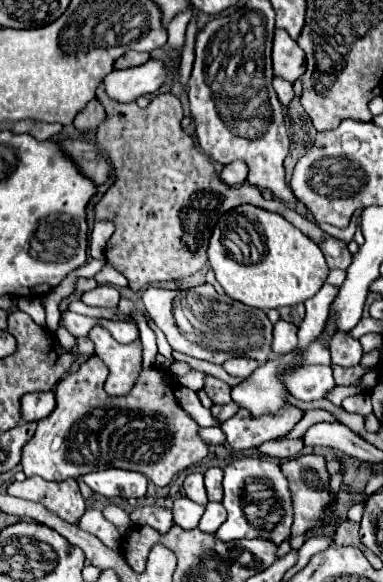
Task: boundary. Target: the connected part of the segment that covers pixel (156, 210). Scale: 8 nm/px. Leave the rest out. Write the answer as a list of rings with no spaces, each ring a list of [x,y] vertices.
[[[102,84],[96,88],[96,98],[106,108],[106,120],[96,130],[96,144],[110,158],[110,162],[114,166],[114,174],[116,174],[114,184],[110,186],[110,190],[102,196],[102,200],[96,206],[96,218],[98,220],[102,220],[102,218],[114,220],[116,232],[108,240],[106,258],[118,272],[122,272],[128,278],[130,288],[134,292],[144,290],[146,286],[150,286],[154,282],[178,280],[178,278],[186,278],[186,276],[198,272],[208,262],[206,246],[208,246],[208,240],[212,236],[212,230],[214,230],[216,222],[220,220],[220,216],[224,216],[226,212],[230,212],[230,210],[234,210],[236,206],[242,206],[242,204],[252,204],[252,206],[258,206],[258,208],[264,208],[264,210],[270,210],[270,212],[276,212],[276,214],[284,216],[292,226],[302,230],[308,238],[312,238],[318,244],[318,248],[324,252],[326,264],[330,268],[346,270],[350,266],[352,254],[348,250],[348,242],[338,240],[334,236],[328,236],[318,226],[308,222],[304,216],[290,210],[284,202],[264,200],[256,186],[242,184],[242,186],[232,188],[232,186],[224,184],[218,178],[218,172],[216,172],[214,164],[210,162],[210,158],[204,152],[200,152],[196,148],[194,140],[182,130],[182,126],[180,126],[180,122],[184,118],[182,116],[182,106],[180,106],[180,100],[174,94],[154,96],[152,104],[146,110],[142,110],[136,102],[120,104],[120,102],[112,100],[106,94]]]

